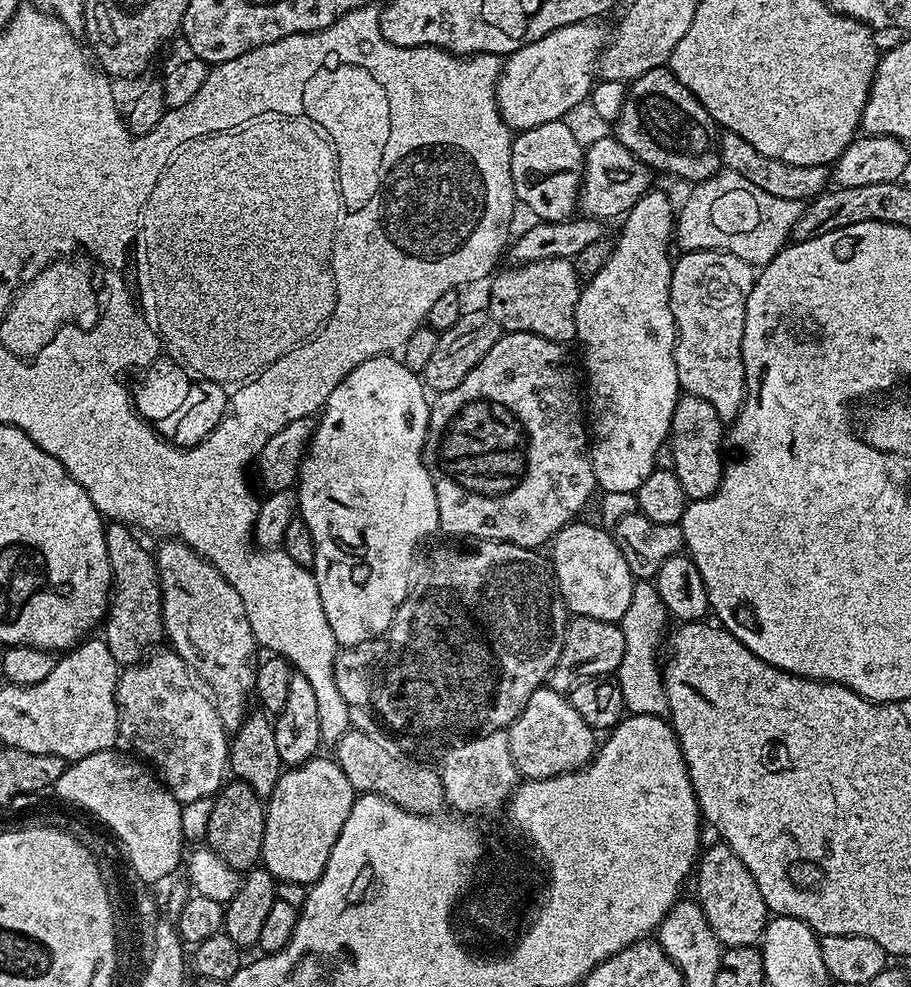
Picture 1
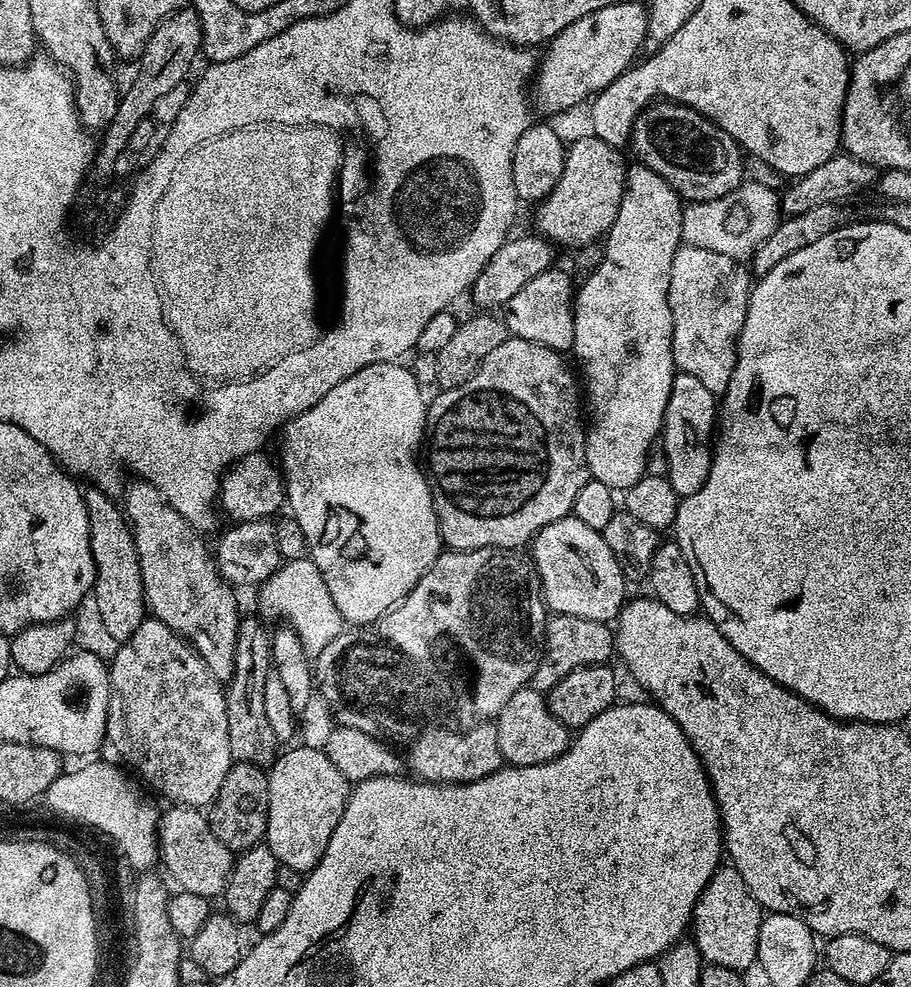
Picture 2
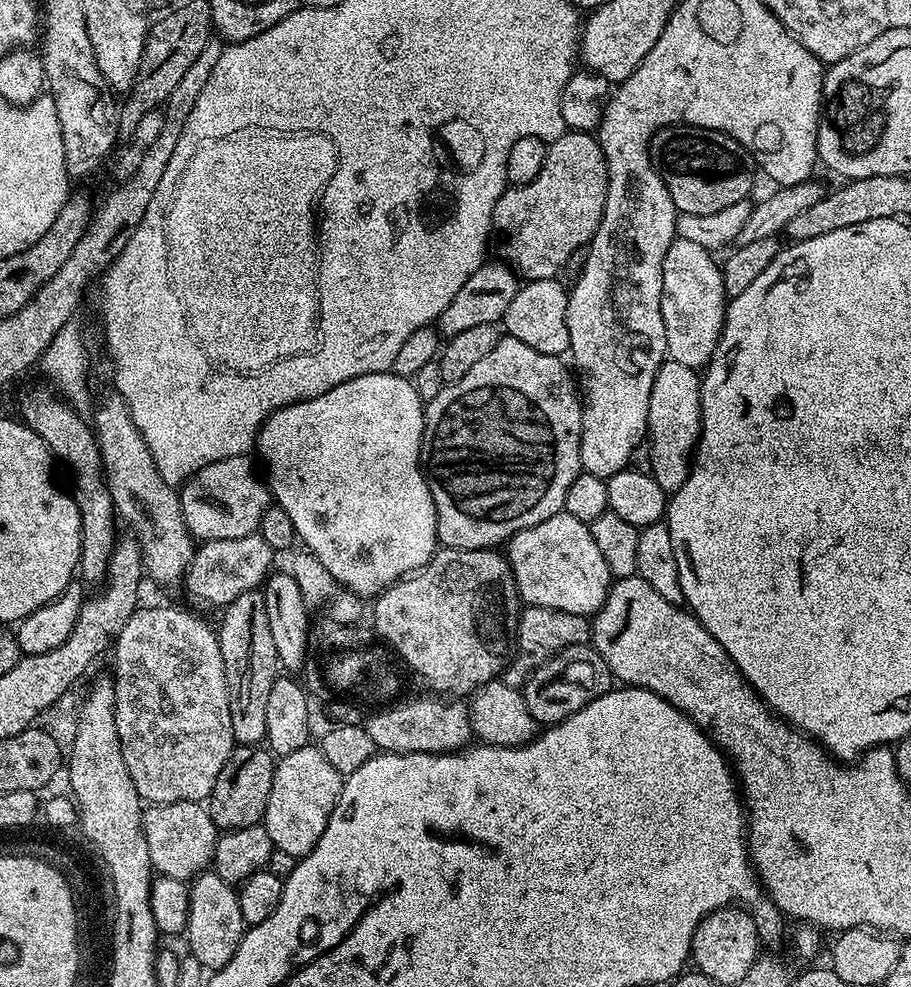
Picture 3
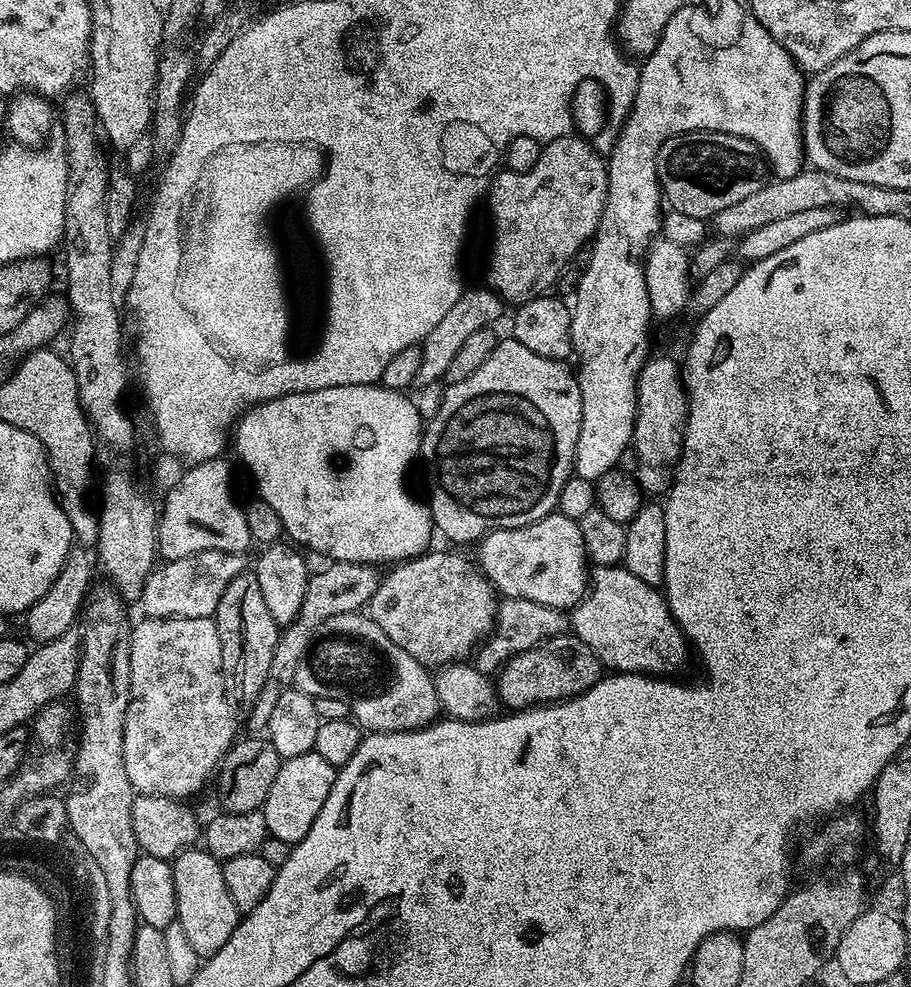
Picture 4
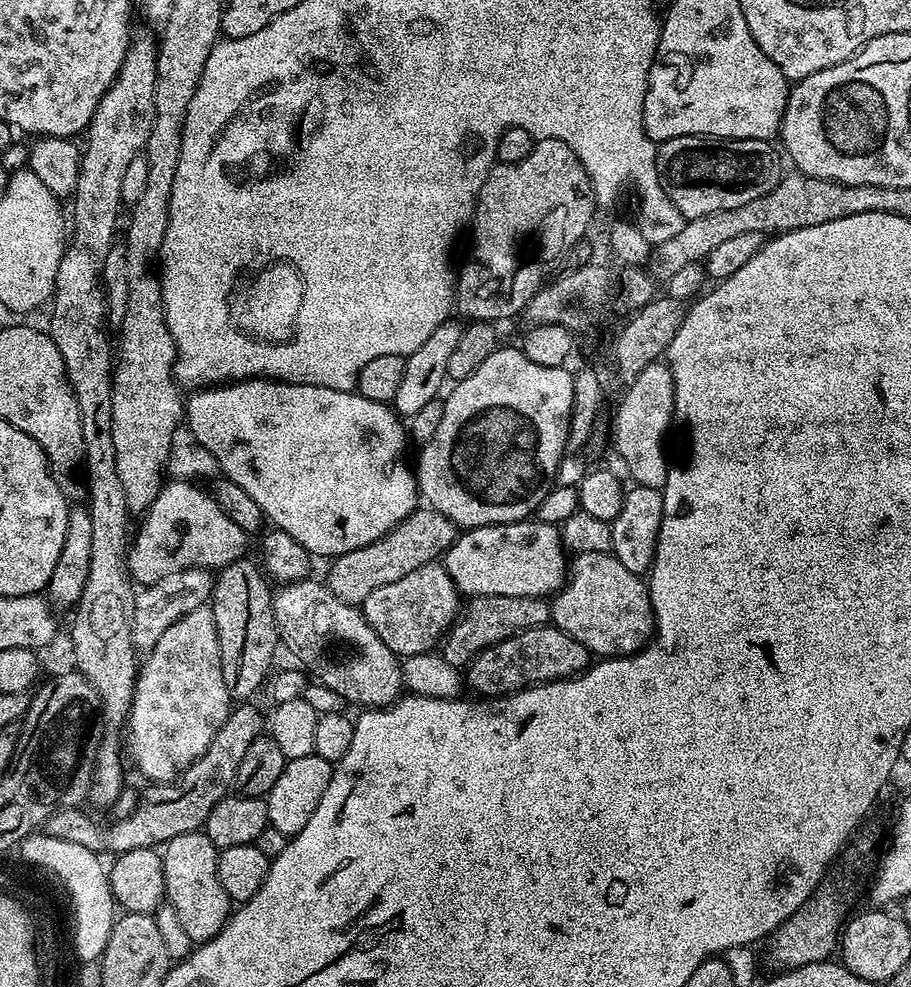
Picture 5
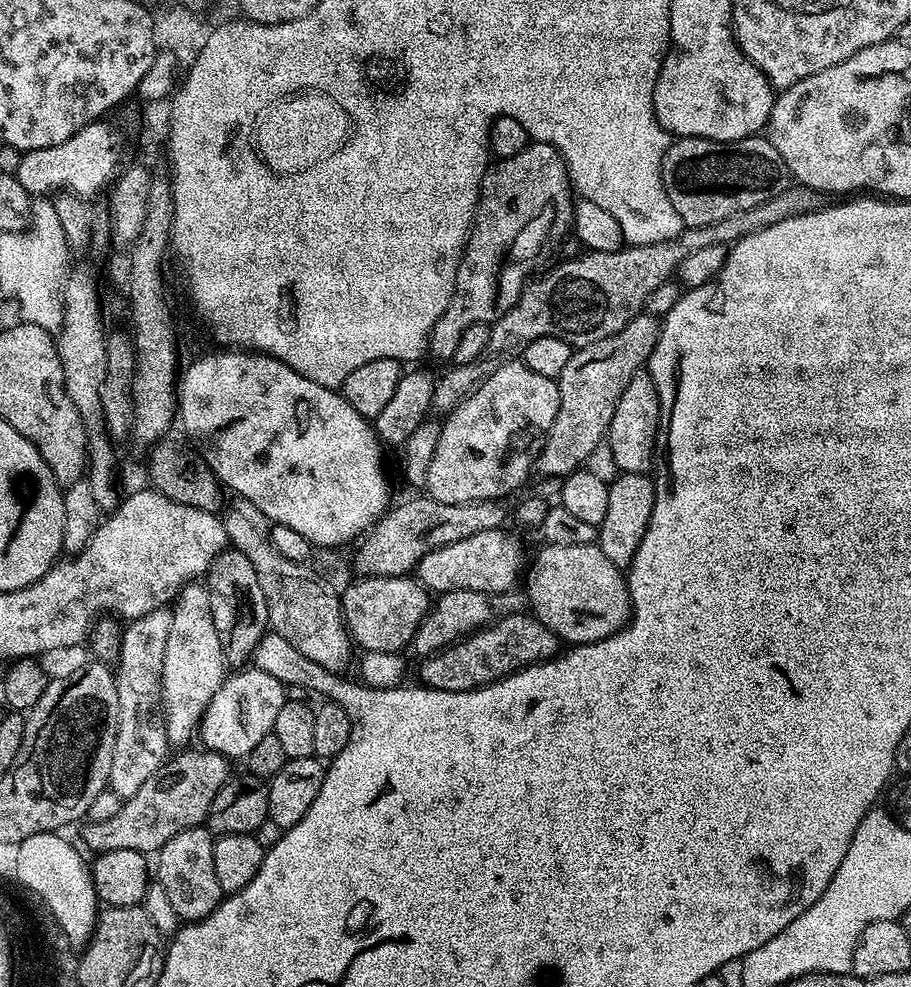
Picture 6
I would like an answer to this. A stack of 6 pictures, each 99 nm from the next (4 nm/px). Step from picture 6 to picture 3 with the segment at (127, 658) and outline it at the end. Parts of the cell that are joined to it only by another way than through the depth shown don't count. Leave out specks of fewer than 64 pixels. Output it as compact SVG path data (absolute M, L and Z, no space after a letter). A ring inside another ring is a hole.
M258 534L205 540L197 547L182 584L198 599L205 600L208 604L223 606L234 602L238 594L257 591L273 571L272 559L272 547L267 544L266 538Z

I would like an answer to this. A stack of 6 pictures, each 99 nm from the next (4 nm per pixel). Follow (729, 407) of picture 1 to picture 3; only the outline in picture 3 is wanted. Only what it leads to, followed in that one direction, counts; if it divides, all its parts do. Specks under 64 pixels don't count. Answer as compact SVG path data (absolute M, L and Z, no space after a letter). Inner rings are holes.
M677 238L672 241L670 250L666 250L666 258L662 262L662 326L666 326L667 359L697 370L703 369L712 359L720 341L720 332L724 329L724 314L730 299L724 290L721 265L712 256L715 255L709 249L698 246L698 242Z

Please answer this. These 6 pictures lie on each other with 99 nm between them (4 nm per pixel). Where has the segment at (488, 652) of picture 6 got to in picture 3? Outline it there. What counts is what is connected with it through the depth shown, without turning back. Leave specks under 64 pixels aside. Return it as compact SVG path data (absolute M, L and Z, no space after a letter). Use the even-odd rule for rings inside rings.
M591 643L570 646L556 655L537 663L522 685L526 710L540 726L551 726L578 714L582 706L594 702L602 694L612 691L614 677L610 666L598 654Z

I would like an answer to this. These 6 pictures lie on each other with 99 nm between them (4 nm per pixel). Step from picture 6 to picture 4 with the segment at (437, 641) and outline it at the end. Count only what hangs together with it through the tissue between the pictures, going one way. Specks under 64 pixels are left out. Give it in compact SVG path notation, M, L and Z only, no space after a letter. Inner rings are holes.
M530 598L501 599L496 605L496 624L474 653L476 669L492 678L504 667L504 663L542 642L555 636L563 636L569 631L570 616L563 608L542 606L542 602L530 602Z

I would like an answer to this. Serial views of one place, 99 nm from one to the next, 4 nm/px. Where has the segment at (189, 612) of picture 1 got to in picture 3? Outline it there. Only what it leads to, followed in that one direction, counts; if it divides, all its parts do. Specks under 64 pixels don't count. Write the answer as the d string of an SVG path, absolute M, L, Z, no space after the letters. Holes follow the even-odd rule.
M118 394L108 396L96 408L96 424L94 422L96 444L100 447L100 457L104 467L104 480L110 490L112 505L116 508L116 515L132 527L131 535L140 546L140 553L144 559L144 570L147 579L157 580L160 584L172 584L183 581L190 562L194 558L197 545L194 537L182 518L180 493L173 485L165 482L158 466L152 457L152 451L146 446L142 434L138 430L132 415L128 410L127 401Z

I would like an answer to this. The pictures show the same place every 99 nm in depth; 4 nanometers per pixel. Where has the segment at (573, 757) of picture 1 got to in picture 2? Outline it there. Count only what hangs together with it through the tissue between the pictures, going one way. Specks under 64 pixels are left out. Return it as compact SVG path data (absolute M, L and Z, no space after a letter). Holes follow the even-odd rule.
M532 687L519 688L506 702L506 706L500 715L496 717L498 750L503 759L512 766L534 766L542 762L550 762L568 751L570 743L570 730L558 718L554 718L552 711L548 709L548 701L545 693L535 692Z

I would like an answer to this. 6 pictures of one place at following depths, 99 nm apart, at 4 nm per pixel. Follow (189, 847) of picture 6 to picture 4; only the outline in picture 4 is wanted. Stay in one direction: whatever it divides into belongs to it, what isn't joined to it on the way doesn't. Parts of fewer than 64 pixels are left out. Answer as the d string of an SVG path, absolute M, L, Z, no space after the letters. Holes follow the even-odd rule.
M193 846L179 852L171 861L174 874L174 894L178 898L176 919L194 946L194 954L207 958L218 954L226 942L230 942L230 934L239 926L242 913L234 906L234 898L230 898L230 890L226 890L226 878L222 878L222 863L208 853L203 846Z

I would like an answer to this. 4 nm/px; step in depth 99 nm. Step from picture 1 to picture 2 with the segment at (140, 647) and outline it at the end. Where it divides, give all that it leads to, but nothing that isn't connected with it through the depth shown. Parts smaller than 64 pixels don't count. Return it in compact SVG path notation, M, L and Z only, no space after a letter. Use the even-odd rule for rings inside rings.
M91 486L83 489L86 514L90 522L90 550L96 567L96 612L104 632L115 642L123 642L138 630L146 618L144 583L140 573L140 559L136 557L136 547L131 527L121 509L107 496L107 491Z

